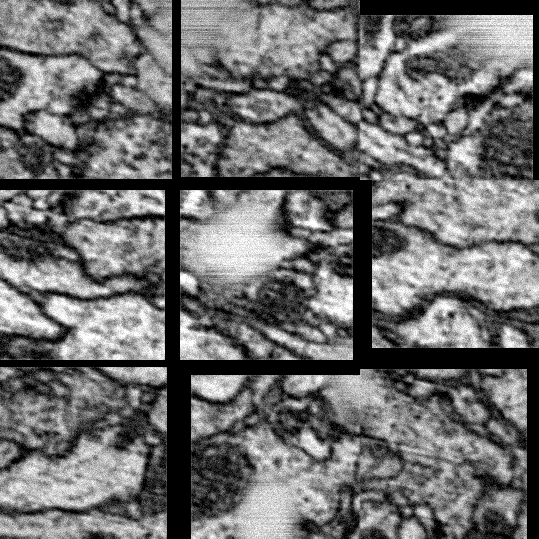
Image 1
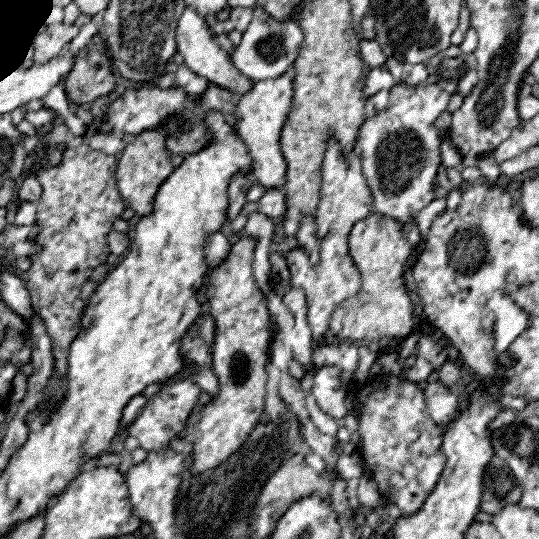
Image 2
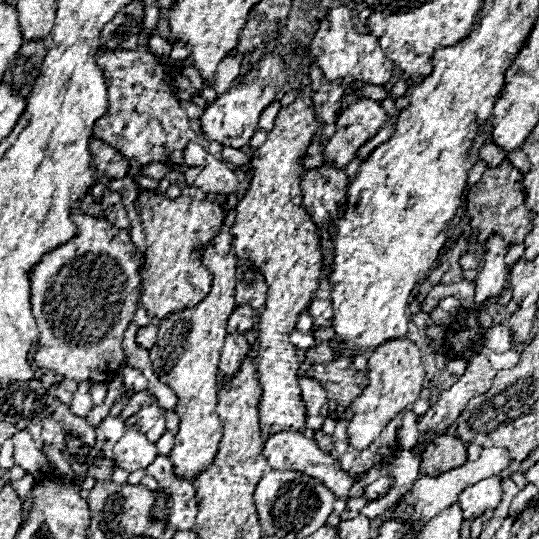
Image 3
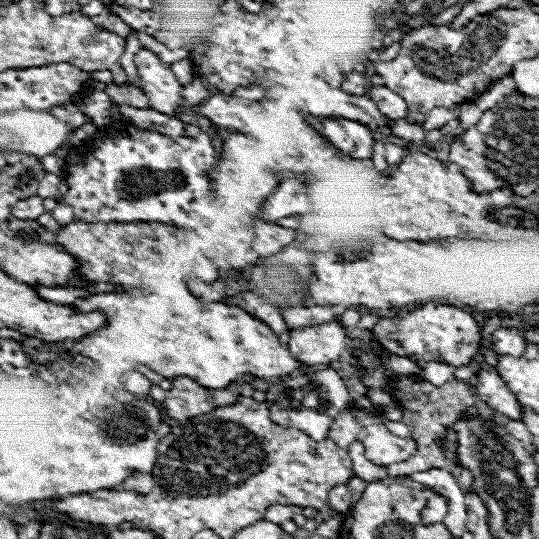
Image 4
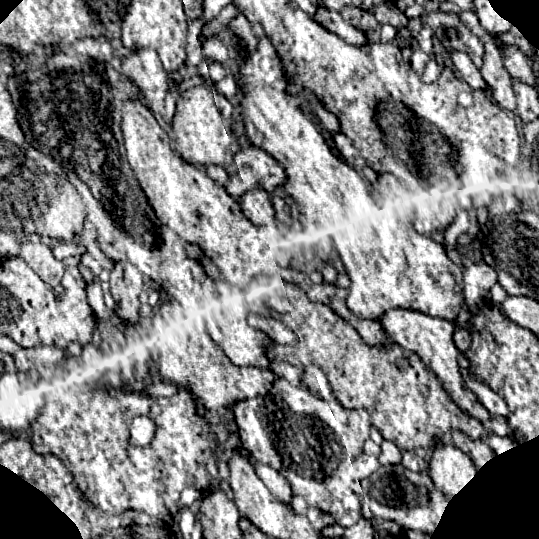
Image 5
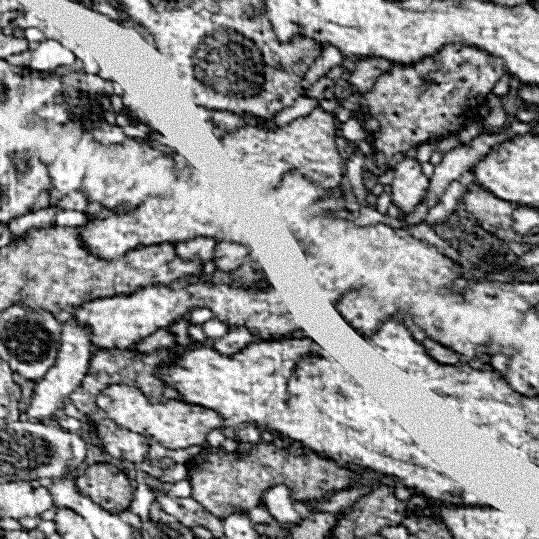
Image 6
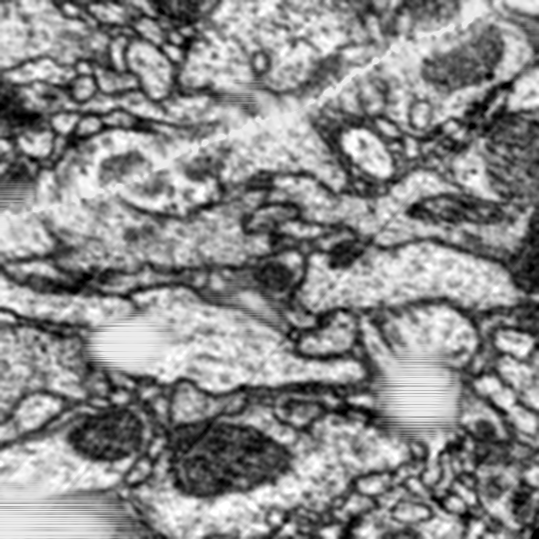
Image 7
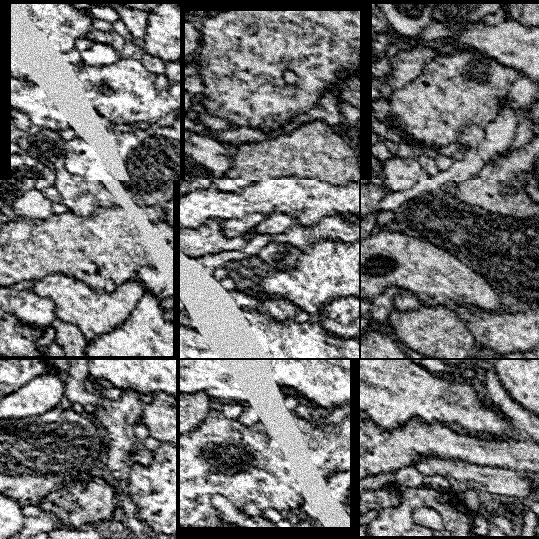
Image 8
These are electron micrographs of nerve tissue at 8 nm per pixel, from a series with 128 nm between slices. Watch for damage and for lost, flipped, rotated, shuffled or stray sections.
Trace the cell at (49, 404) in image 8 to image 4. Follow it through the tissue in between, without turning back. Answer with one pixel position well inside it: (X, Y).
(1, 455)

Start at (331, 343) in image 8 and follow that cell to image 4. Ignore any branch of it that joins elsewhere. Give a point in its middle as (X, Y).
(162, 325)

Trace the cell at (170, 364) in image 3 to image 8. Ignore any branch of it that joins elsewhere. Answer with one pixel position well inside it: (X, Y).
(292, 189)

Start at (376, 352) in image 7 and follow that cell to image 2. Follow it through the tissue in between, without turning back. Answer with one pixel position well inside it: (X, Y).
(203, 377)

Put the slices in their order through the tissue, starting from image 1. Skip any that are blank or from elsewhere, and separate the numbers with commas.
1, 4, 7, 5, 8, 2, 6, 3

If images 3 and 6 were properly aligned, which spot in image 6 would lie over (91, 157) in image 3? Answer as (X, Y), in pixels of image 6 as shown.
(358, 67)

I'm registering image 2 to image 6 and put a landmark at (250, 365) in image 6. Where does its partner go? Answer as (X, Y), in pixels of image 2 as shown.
(189, 251)

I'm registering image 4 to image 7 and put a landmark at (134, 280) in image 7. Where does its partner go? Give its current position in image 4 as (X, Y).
(122, 290)

